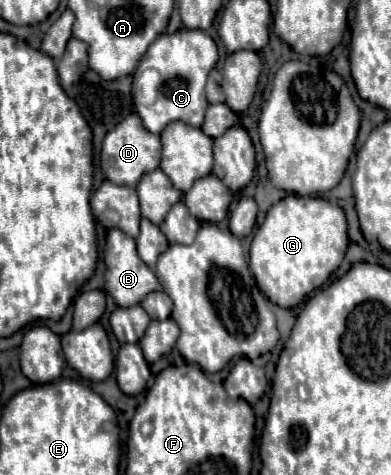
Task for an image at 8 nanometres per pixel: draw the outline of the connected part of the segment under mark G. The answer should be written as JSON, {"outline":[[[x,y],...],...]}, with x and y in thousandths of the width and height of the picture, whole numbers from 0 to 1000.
{"outline":[[[734,411],[729,419],[708,423],[673,465],[673,474],[657,482],[652,503],[642,512],[637,528],[637,566],[652,579],[652,592],[662,608],[688,625],[693,638],[749,651],[760,646],[795,613],[821,604],[852,571],[872,558],[882,528],[887,528],[893,503],[887,503],[887,461],[867,432],[821,419],[821,415],[770,415],[770,411]]]}

